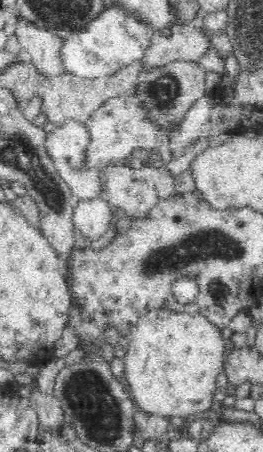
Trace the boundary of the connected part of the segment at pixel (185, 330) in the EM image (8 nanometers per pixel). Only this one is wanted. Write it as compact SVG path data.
M166 306L153 308L147 311L145 315L142 315L137 320L133 329L131 329L131 333L127 336L129 338L129 345L125 347L126 352L123 358L127 382L129 382L129 386L131 387L131 393L134 396L134 401L136 401L140 408L149 415L153 414L165 417L180 416L189 420L198 413L204 413L212 404L212 398L217 390L216 378L222 371L223 363L230 347L227 336L228 333L226 330L215 325L207 316L199 313L198 311L178 311L176 308L169 308Z

